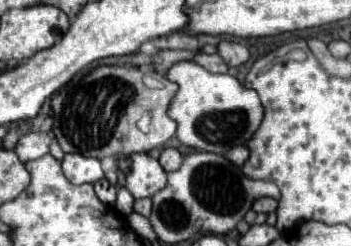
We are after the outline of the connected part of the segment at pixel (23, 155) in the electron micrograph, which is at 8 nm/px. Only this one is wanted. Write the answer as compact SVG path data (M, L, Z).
M28 133L24 135L18 145L16 145L16 155L20 157L22 163L26 161L32 161L32 159L38 159L42 155L48 153L50 149L50 135L46 133Z

